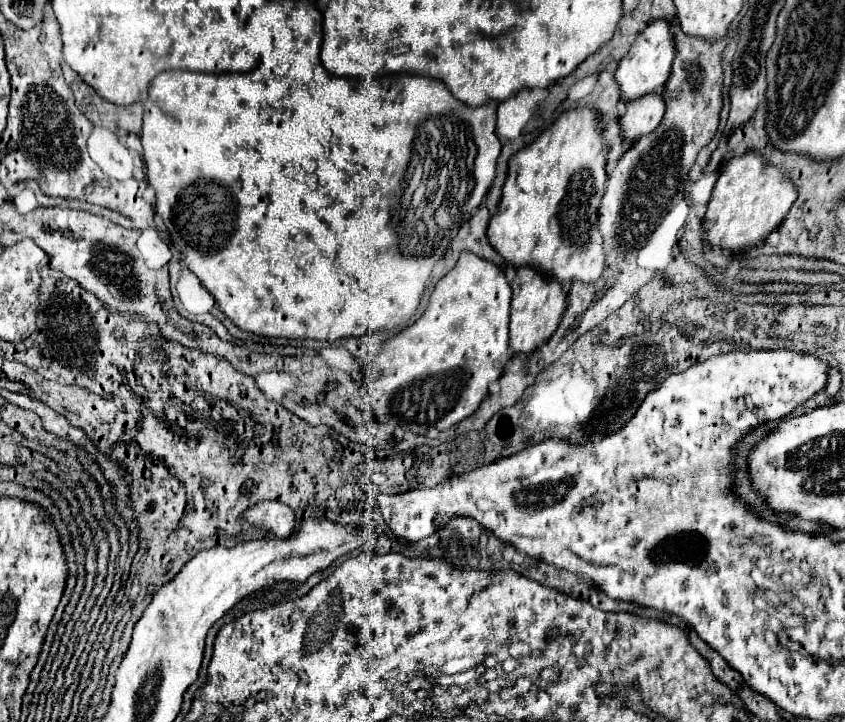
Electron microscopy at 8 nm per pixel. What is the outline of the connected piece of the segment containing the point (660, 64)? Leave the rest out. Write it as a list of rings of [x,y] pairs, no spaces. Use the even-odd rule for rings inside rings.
[[[666,19],[652,21],[636,37],[630,51],[618,63],[616,83],[620,85],[622,99],[628,103],[628,101],[634,101],[634,99],[638,99],[638,97],[642,97],[646,93],[654,93],[654,91],[662,89],[666,85],[668,77],[670,77],[674,55],[676,55],[676,47],[674,47],[674,39],[672,39],[672,33],[670,33],[670,23]]]

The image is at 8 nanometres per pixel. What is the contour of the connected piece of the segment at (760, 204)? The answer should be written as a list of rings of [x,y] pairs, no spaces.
[[[748,151],[740,157],[732,157],[720,167],[718,181],[714,185],[708,211],[704,217],[706,239],[712,247],[726,251],[740,251],[764,241],[786,217],[796,201],[796,187],[786,175],[772,163],[766,163],[758,151]]]

